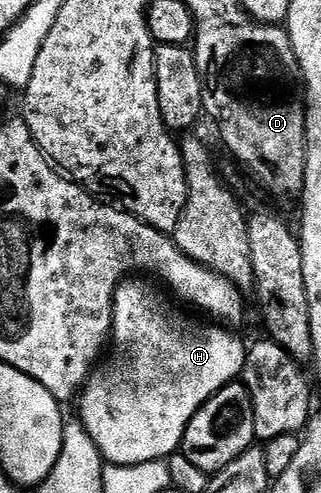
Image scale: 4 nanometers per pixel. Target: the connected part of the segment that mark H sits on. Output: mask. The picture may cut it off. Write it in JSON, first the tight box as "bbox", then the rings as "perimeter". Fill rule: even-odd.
{"bbox":[77,278,247,465],"perimeter":[[[128,278],[115,291],[111,315],[111,357],[109,352],[88,376],[77,400],[78,419],[108,465],[149,463],[176,455],[193,414],[197,414],[197,410],[201,410],[203,403],[213,398],[217,390],[238,381],[247,361],[247,348],[231,333],[234,331],[223,326],[202,328],[199,324],[186,324],[177,313],[167,308],[155,313],[155,288],[146,282],[151,283],[143,278]]]}

